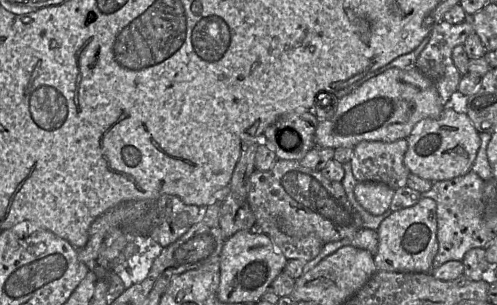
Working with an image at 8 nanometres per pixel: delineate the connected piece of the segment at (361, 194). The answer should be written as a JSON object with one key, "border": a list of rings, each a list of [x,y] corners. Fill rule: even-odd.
{"border":[[[358,182],[354,195],[358,203],[372,215],[381,215],[389,209],[395,190],[380,182]]]}

